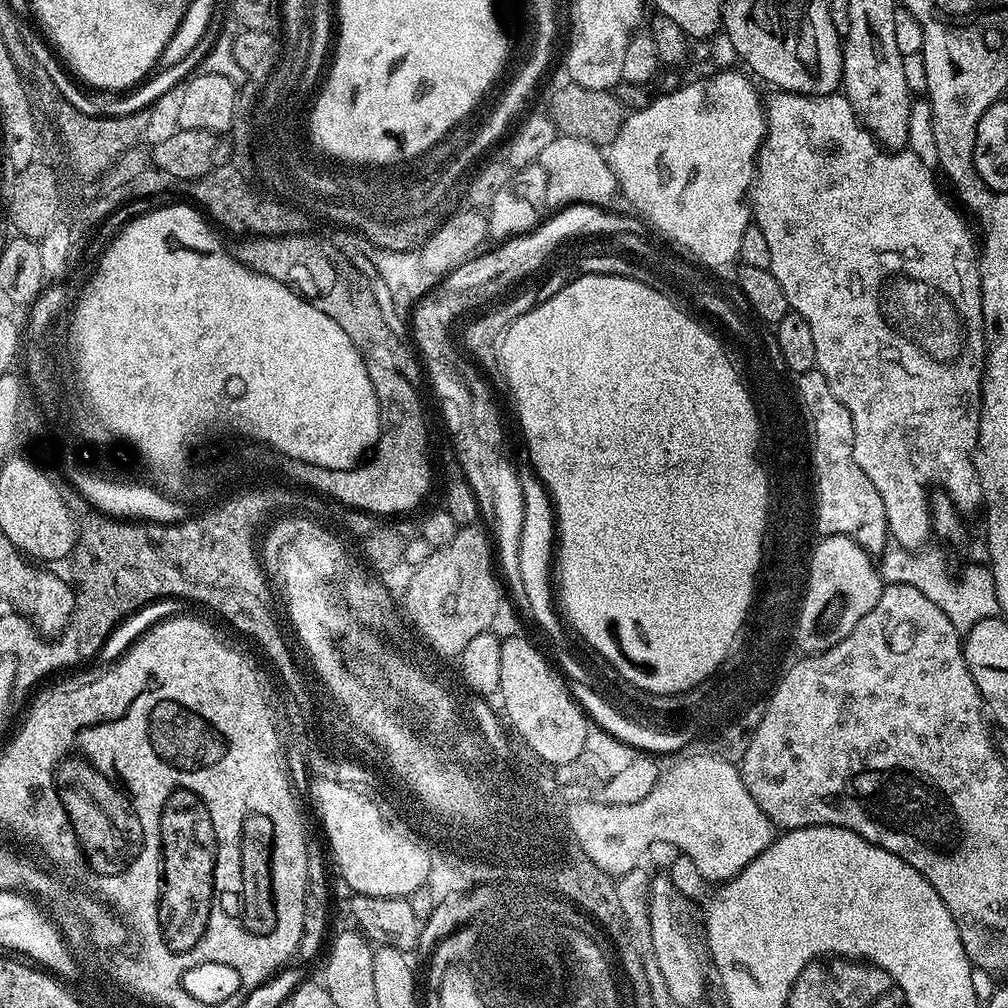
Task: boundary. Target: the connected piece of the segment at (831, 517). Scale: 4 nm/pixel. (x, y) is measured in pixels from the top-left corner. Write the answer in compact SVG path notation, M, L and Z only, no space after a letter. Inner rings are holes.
M811 368L808 372L799 373L795 377L797 393L801 395L800 403L803 407L803 419L808 419L808 432L812 435L812 472L816 475L816 488L814 484L814 528L821 537L826 536L845 536L854 542L858 542L858 546L862 546L862 550L866 550L870 554L880 554L889 547L890 533L888 531L888 523L886 522L886 506L882 506L882 497L878 495L878 490L874 490L874 482L870 482L870 478L866 478L866 474L862 474L862 466L858 466L858 462L854 462L854 422L850 418L850 410L846 410L846 406L842 406L842 402L838 402L838 398L834 398L834 390L830 390L830 382L826 382L826 378L820 373L819 368Z

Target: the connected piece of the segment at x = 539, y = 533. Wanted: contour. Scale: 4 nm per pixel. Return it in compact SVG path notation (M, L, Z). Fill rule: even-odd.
M522 460L515 463L515 470L519 480L519 486L523 492L523 538L521 540L521 568L523 570L522 582L526 589L526 598L528 600L529 611L534 612L536 621L542 624L550 624L556 614L550 602L552 596L550 588L550 568L553 569L554 560L554 541L556 538L555 527L555 508L552 507L551 496L548 495L547 487L543 485L531 468L531 465ZM552 560L552 564L551 564Z

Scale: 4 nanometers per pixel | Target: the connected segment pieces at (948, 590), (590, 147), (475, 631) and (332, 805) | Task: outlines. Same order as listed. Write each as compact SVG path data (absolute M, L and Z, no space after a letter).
M899 546L887 549L878 562L878 571L881 579L889 584L904 584L914 586L925 594L926 598L938 606L956 631L966 634L980 621L988 617L999 615L1000 607L997 600L997 587L994 586L994 578L991 567L970 566L964 574L964 582L954 582L951 574L947 571L948 566L943 556L924 548L915 552L909 552Z
M558 134L546 150L542 150L539 163L548 175L545 205L552 210L560 210L573 204L616 203L615 181L604 166L598 151L599 145L592 144L586 138L574 138Z
M476 526L461 527L449 545L429 551L424 565L411 573L406 592L408 610L412 619L420 623L425 636L442 650L440 656L444 658L459 657L458 640L466 647L470 638L478 638L478 634L493 627L500 612L502 584L494 567L494 548L489 537L487 540L478 529Z
M339 779L335 780L316 780L316 804L320 807L320 820L324 823L324 832L328 835L328 844L332 847L332 856L336 859L336 864L340 867L340 876L345 880L346 883L352 887L351 891L353 893L361 892L362 894L374 894L375 896L407 896L409 898L415 897L415 892L419 890L420 887L425 887L428 884L428 875L431 872L431 864L433 862L433 853L429 851L427 847L415 835L409 834L407 836L406 833L403 832L400 828L395 828L396 824L393 821L386 821L385 819L379 818L379 813L377 813L377 809L379 807L379 803L377 801L371 800L368 796L363 796L362 793L359 792L356 788L351 788L348 784L340 784L341 781Z

